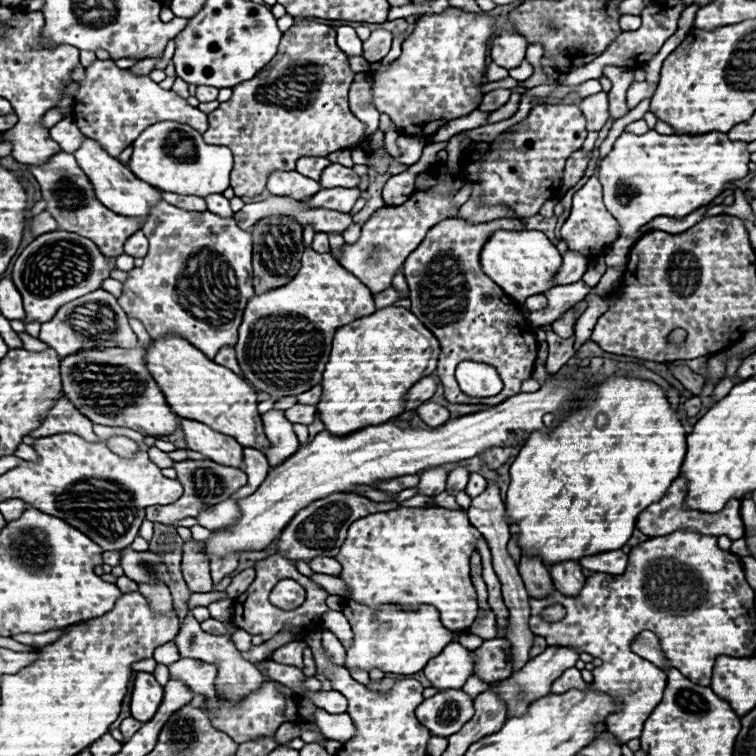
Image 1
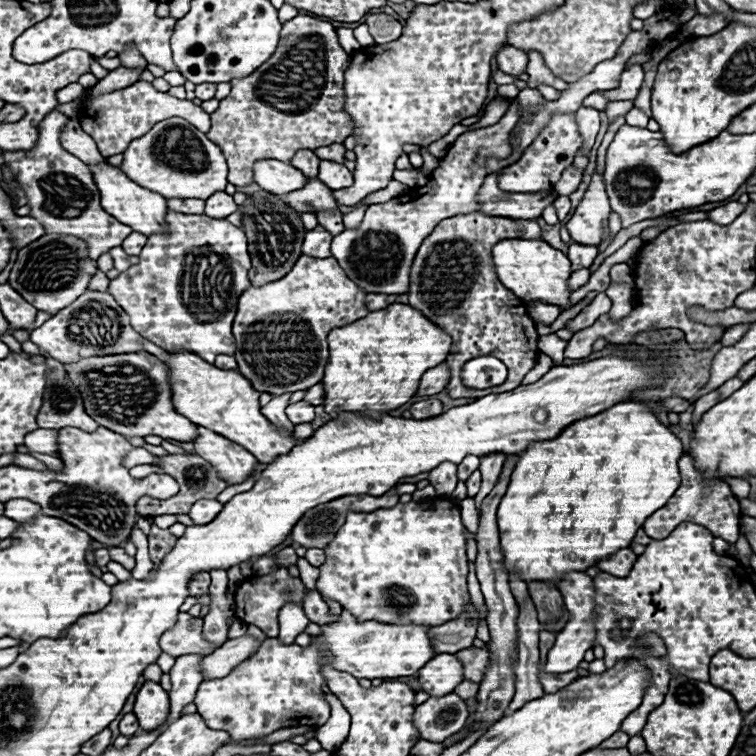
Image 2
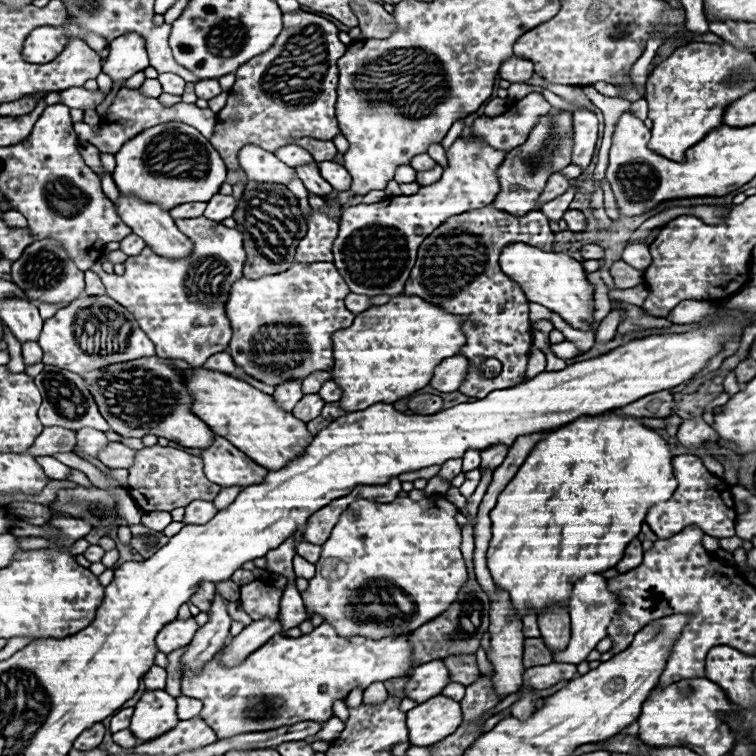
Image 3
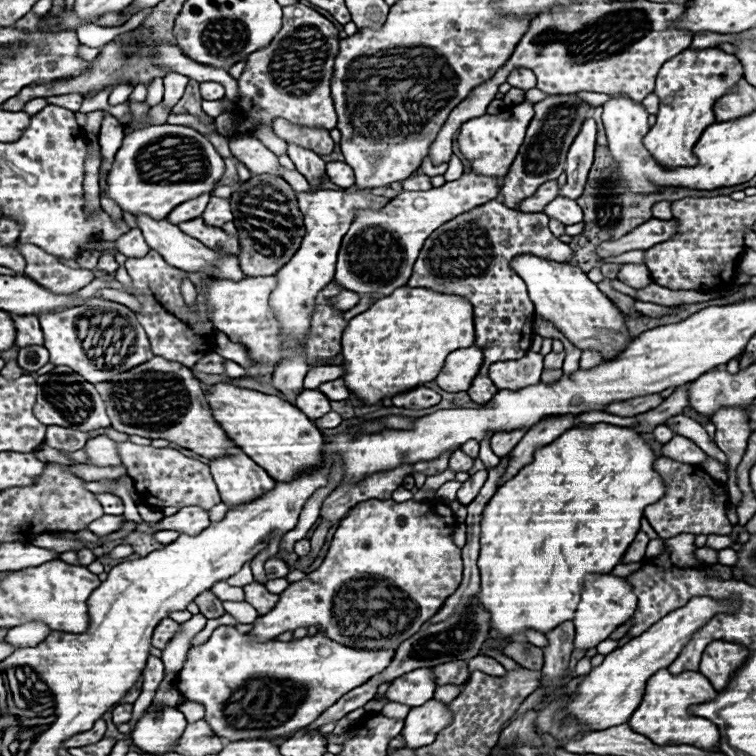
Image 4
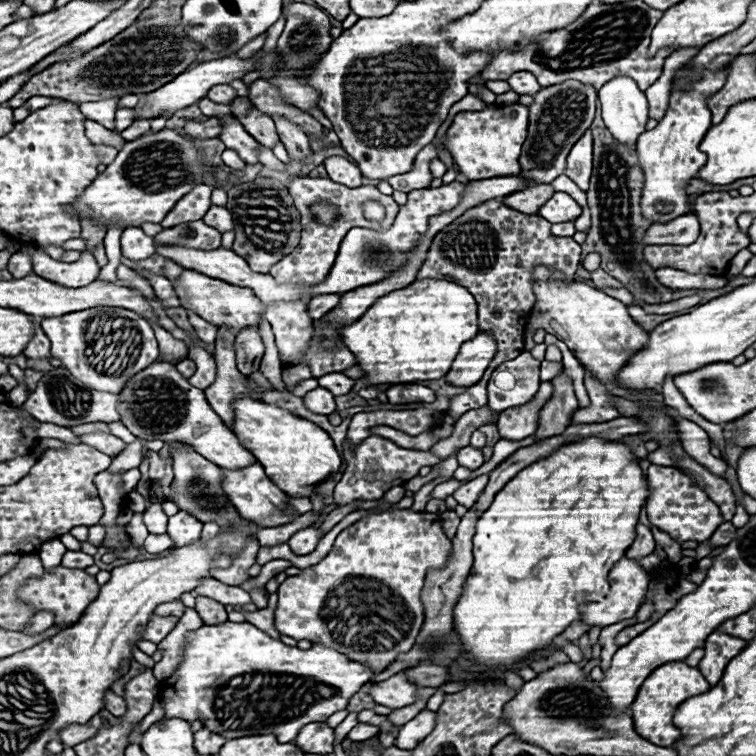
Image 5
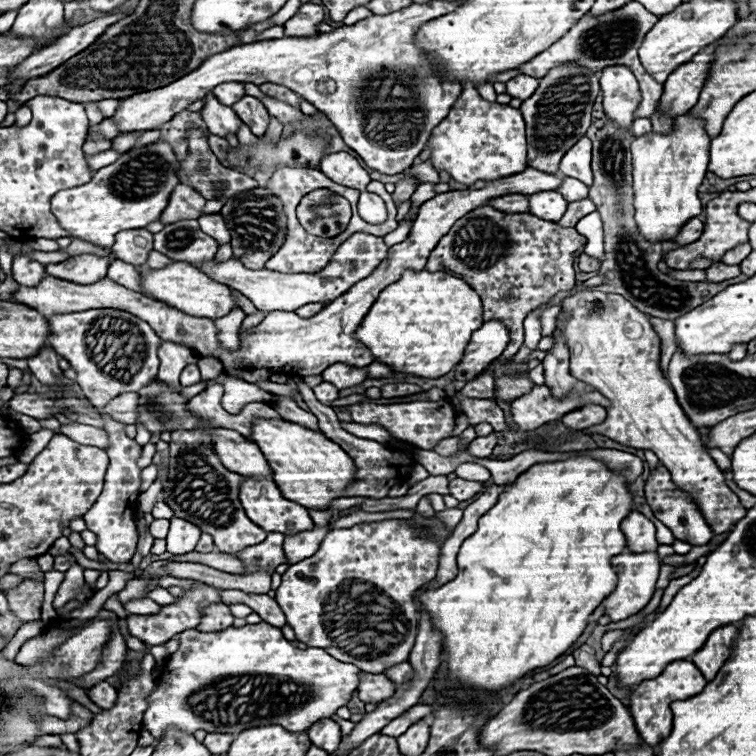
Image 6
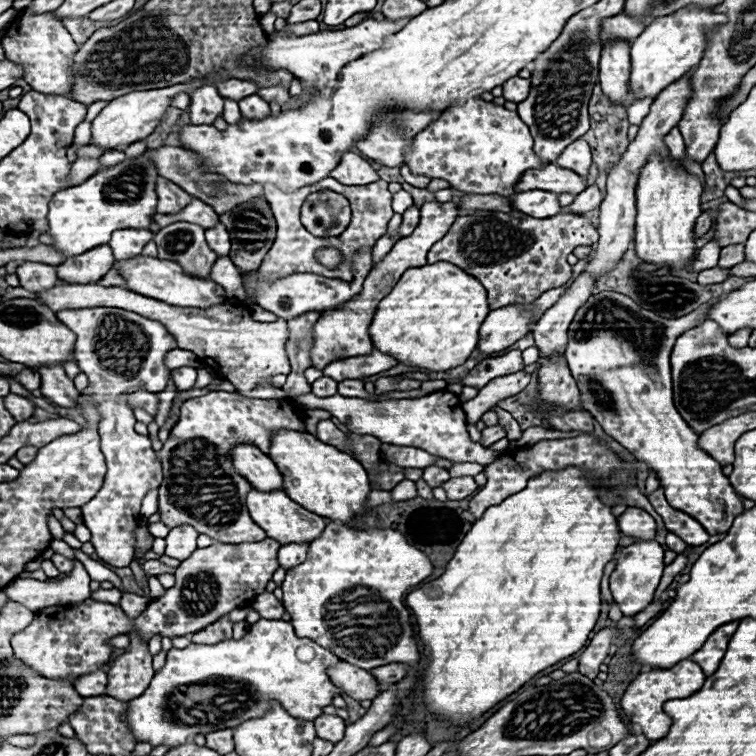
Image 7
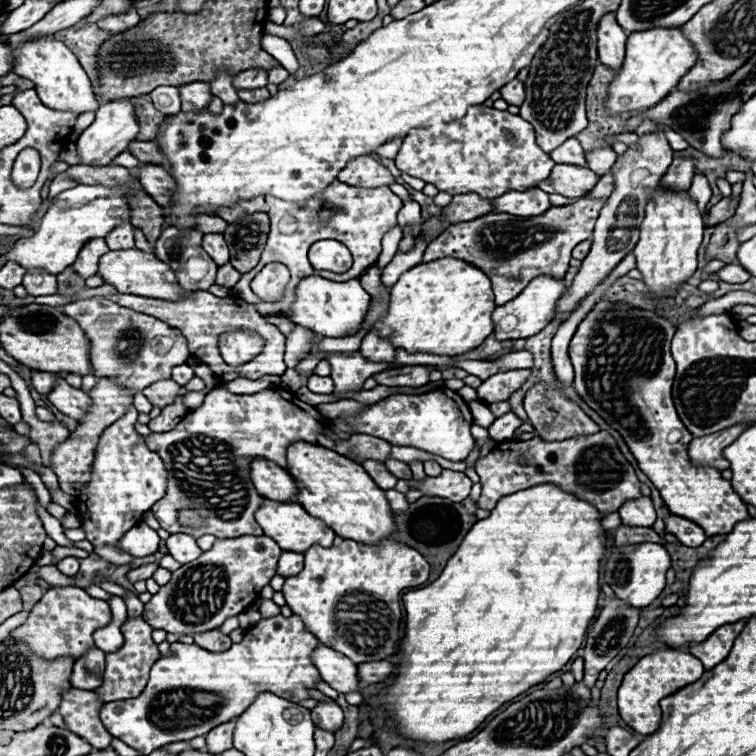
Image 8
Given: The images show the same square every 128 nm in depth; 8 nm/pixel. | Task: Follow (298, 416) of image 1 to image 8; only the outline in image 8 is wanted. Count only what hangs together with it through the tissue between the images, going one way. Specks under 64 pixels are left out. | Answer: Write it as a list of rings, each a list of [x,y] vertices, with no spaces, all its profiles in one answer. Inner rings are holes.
[[[312,374],[308,378],[308,384],[306,384],[314,394],[332,394],[334,392],[334,382],[332,378],[318,378],[316,374]]]

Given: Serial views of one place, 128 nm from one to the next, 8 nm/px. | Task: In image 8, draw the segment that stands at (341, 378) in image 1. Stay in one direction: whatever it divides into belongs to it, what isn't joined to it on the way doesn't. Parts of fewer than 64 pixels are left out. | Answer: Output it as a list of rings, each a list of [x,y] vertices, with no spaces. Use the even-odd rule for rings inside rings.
[[[446,256],[418,264],[400,276],[392,286],[388,312],[378,320],[376,328],[382,336],[390,336],[394,346],[438,356],[458,356],[480,346],[492,334],[494,310],[490,278],[480,268]]]

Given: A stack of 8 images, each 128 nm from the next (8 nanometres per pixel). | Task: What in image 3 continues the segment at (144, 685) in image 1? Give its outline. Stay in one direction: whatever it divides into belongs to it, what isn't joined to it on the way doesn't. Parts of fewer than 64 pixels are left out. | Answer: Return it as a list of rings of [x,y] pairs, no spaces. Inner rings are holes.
[[[164,690],[144,692],[142,700],[134,708],[130,732],[142,742],[150,742],[172,730],[178,722],[180,718],[176,714],[176,698]]]

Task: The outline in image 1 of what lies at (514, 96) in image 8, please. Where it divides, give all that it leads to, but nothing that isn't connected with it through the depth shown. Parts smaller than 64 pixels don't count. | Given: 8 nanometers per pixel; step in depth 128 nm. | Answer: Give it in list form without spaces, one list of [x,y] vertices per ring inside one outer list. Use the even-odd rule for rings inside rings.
[[[512,30],[498,32],[490,42],[490,56],[498,66],[512,70],[522,64],[526,46],[528,42],[524,38],[518,38],[518,34],[514,34]]]

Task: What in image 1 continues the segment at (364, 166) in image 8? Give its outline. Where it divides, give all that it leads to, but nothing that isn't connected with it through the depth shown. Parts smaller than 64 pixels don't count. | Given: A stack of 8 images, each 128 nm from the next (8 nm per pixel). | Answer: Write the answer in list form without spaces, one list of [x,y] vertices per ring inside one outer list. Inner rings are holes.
[[[330,164],[324,168],[320,184],[322,188],[354,188],[358,186],[360,176],[342,164]]]

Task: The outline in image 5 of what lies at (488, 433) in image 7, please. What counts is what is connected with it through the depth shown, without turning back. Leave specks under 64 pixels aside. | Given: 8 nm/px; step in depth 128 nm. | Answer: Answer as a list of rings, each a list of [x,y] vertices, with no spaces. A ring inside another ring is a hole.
[[[464,446],[458,450],[458,462],[460,466],[466,468],[480,468],[484,464],[484,454],[480,448],[472,448],[472,446]]]

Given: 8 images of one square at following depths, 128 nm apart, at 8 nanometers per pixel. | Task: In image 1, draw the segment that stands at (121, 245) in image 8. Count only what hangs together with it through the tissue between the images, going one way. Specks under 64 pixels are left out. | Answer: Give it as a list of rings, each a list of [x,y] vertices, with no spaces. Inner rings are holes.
[[[140,230],[136,234],[132,234],[124,244],[124,254],[134,256],[134,258],[144,258],[146,250],[148,250],[148,240]]]

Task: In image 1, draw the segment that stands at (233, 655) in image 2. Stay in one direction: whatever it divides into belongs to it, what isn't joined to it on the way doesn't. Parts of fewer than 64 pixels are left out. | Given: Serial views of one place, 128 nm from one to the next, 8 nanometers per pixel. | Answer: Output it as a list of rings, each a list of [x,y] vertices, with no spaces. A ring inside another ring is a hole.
[[[180,658],[172,666],[168,666],[170,678],[182,678],[194,694],[214,694],[214,680],[218,674],[216,664],[208,664],[194,658]]]

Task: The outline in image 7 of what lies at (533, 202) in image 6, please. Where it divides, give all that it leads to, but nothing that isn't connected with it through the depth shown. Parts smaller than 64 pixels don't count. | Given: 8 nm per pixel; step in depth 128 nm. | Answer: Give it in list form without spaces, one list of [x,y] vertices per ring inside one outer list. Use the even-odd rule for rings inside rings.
[[[526,190],[526,192],[516,192],[514,196],[510,196],[512,208],[534,216],[534,218],[546,218],[546,216],[554,216],[558,214],[558,194],[554,192],[546,192],[546,190]]]

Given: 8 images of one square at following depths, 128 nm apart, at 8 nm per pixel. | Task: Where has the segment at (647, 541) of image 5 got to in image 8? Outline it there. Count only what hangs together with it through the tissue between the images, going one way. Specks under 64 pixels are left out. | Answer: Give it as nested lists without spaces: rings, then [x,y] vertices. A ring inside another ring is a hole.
[[[640,496],[636,500],[626,500],[622,508],[618,510],[622,516],[622,524],[626,526],[646,526],[650,528],[656,520],[656,510],[654,502],[650,496]]]

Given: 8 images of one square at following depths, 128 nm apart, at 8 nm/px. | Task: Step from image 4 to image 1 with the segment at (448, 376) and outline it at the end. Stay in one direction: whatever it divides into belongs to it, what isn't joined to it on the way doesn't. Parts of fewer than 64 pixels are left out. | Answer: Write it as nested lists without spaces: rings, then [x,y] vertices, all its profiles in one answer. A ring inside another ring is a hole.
[[[424,376],[420,382],[416,382],[410,388],[410,394],[406,396],[406,410],[416,410],[422,402],[430,400],[438,388],[438,378]]]

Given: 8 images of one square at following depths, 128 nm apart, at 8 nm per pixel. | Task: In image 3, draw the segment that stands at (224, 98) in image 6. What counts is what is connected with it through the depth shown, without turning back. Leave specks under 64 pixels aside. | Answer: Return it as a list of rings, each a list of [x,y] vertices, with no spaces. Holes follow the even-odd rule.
[[[200,80],[200,82],[196,82],[196,96],[198,96],[198,98],[210,100],[210,98],[218,96],[220,92],[222,92],[222,90],[220,90],[218,80]]]

